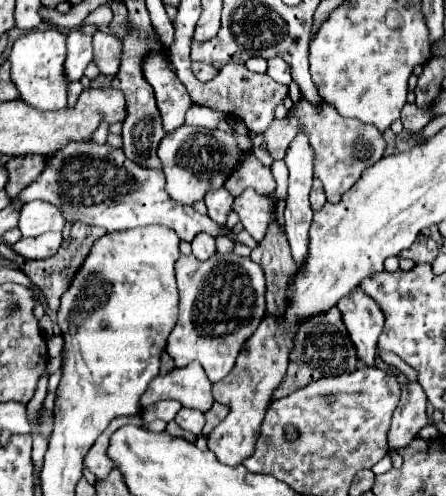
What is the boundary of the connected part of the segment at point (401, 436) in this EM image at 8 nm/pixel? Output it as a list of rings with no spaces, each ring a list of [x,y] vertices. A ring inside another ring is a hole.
[[[418,382],[402,384],[402,396],[392,416],[392,426],[388,432],[390,450],[396,450],[400,446],[410,444],[410,440],[416,438],[416,434],[430,424],[426,416],[426,394]]]

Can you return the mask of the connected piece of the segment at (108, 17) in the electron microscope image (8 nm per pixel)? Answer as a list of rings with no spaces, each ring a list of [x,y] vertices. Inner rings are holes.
[[[102,5],[90,13],[84,22],[96,24],[100,30],[108,30],[108,24],[112,22],[113,13],[109,6]]]

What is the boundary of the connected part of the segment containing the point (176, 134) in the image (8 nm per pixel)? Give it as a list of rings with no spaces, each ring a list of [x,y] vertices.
[[[188,124],[180,126],[178,130],[166,134],[158,146],[158,158],[164,164],[168,196],[180,204],[194,204],[198,200],[204,200],[210,190],[224,186],[224,182],[238,168],[246,154],[250,154],[250,150],[242,150],[230,132]]]

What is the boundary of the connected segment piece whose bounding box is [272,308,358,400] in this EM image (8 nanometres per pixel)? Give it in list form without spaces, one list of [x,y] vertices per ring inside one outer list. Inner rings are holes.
[[[330,308],[318,316],[310,316],[300,322],[294,332],[294,348],[288,356],[288,370],[280,382],[280,386],[272,392],[272,400],[284,398],[286,394],[304,388],[310,380],[318,380],[322,376],[336,376],[342,372],[352,372],[358,368],[358,358],[354,354],[354,344],[348,338],[344,322],[340,318],[338,308]]]

